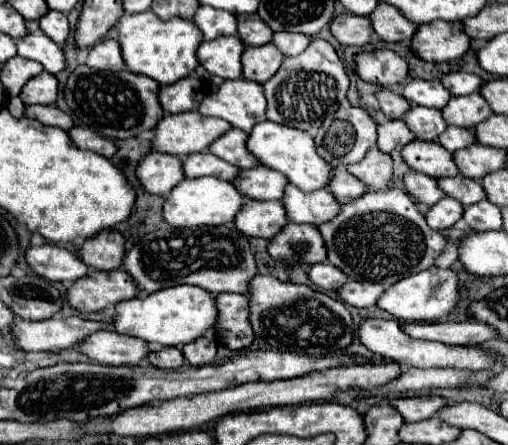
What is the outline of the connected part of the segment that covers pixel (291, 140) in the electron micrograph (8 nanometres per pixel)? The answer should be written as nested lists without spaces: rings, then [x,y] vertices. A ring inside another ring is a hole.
[[[262,121],[252,129],[248,137],[248,149],[262,161],[262,165],[284,173],[290,183],[306,193],[324,189],[332,179],[332,167],[316,153],[314,137],[310,137],[306,131],[278,125],[274,121]]]

